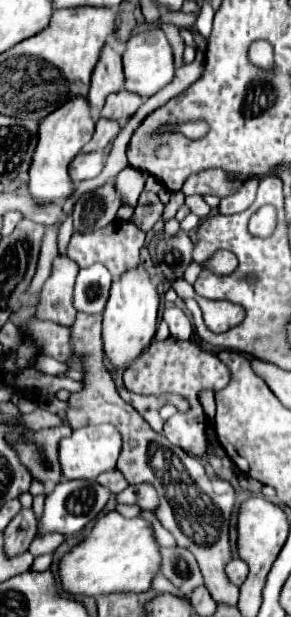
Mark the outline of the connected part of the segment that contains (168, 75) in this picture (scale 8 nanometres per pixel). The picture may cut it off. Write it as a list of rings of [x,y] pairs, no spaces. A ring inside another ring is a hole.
[[[155,28],[143,34],[131,36],[123,52],[123,72],[125,72],[125,90],[131,90],[143,98],[153,96],[163,86],[167,86],[175,76],[175,64],[173,64],[173,48],[169,46],[165,32]]]

